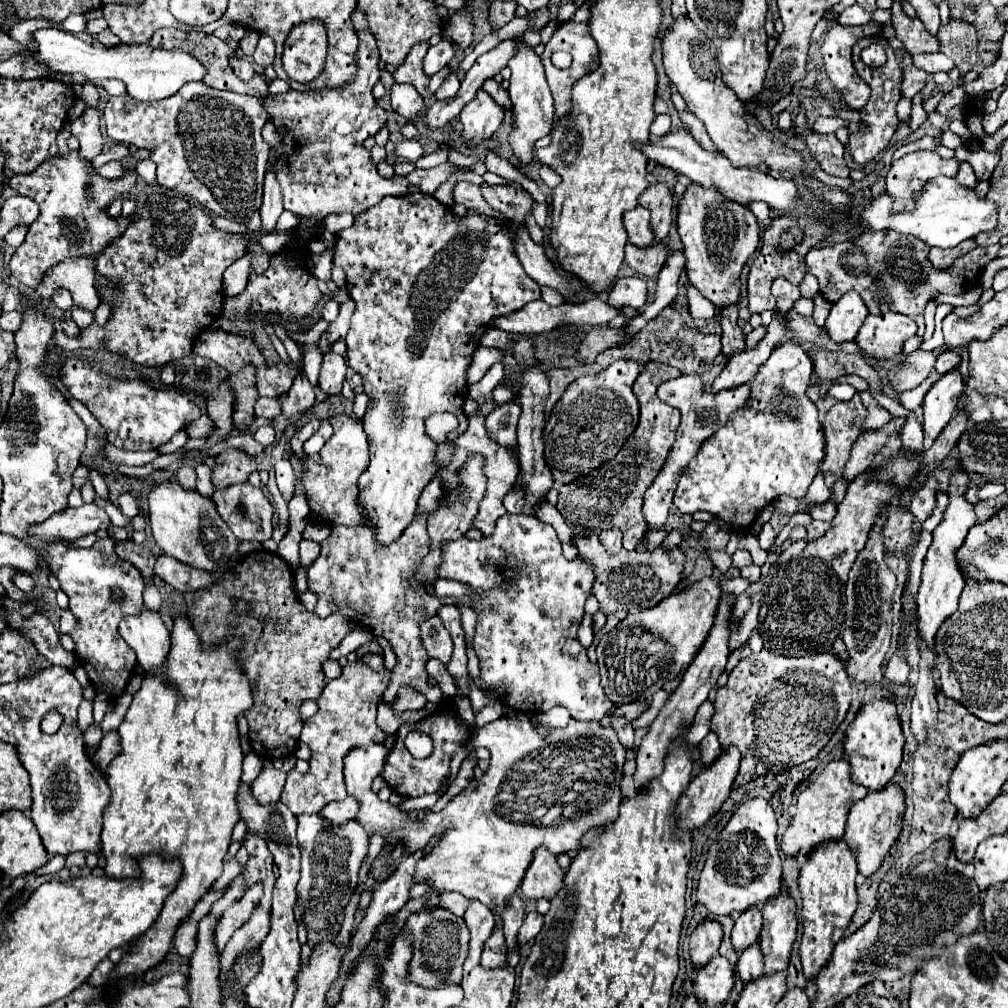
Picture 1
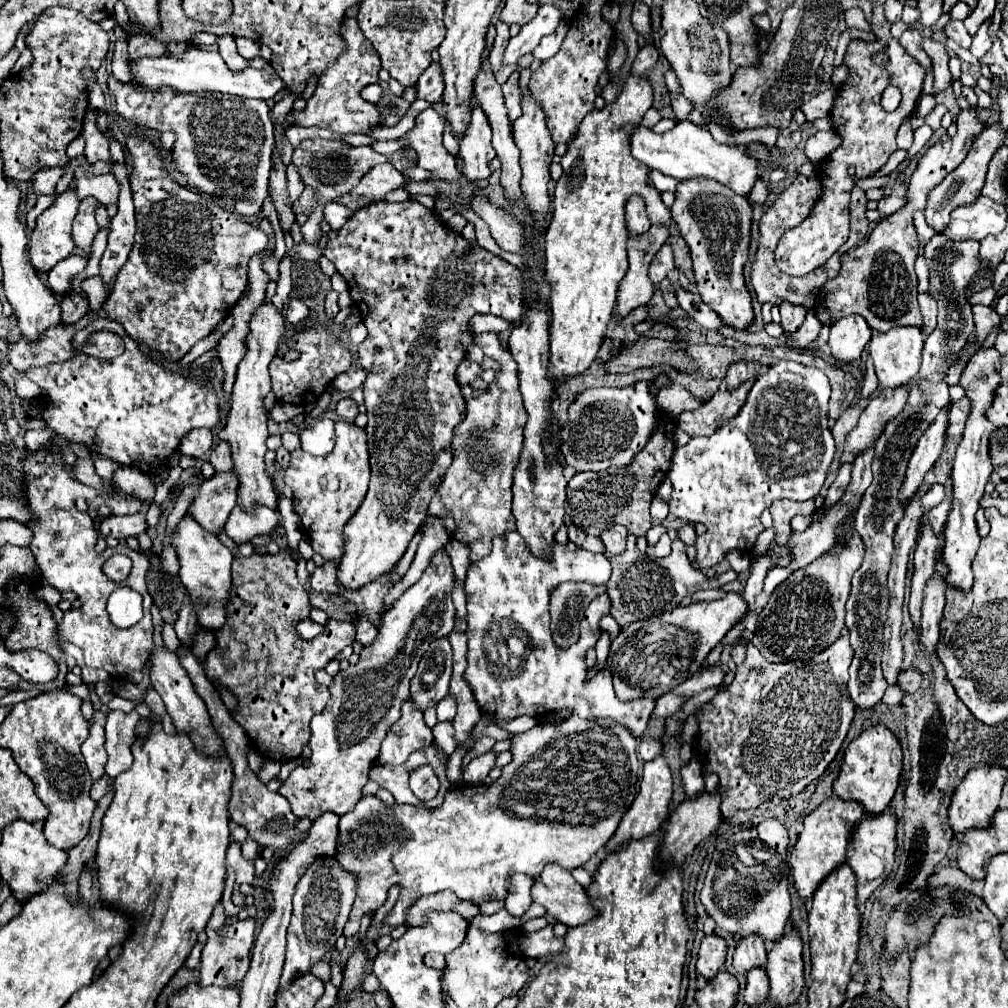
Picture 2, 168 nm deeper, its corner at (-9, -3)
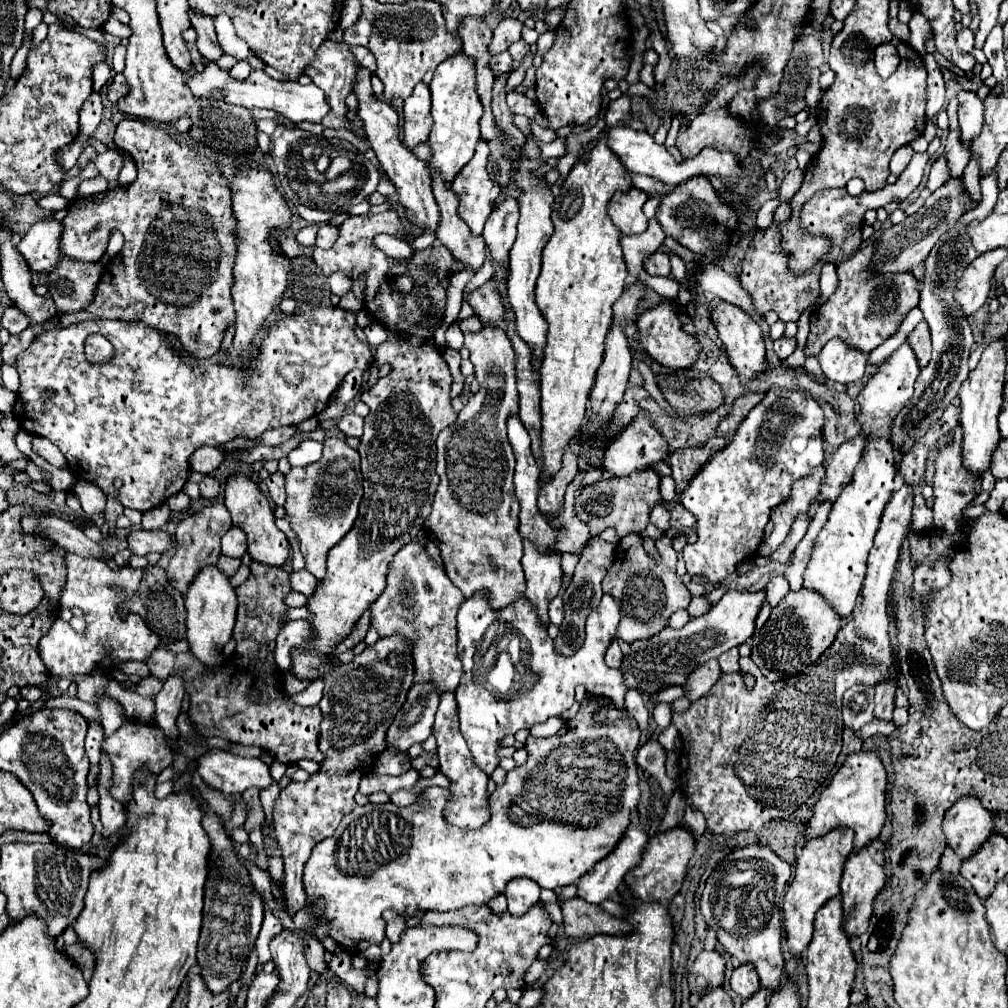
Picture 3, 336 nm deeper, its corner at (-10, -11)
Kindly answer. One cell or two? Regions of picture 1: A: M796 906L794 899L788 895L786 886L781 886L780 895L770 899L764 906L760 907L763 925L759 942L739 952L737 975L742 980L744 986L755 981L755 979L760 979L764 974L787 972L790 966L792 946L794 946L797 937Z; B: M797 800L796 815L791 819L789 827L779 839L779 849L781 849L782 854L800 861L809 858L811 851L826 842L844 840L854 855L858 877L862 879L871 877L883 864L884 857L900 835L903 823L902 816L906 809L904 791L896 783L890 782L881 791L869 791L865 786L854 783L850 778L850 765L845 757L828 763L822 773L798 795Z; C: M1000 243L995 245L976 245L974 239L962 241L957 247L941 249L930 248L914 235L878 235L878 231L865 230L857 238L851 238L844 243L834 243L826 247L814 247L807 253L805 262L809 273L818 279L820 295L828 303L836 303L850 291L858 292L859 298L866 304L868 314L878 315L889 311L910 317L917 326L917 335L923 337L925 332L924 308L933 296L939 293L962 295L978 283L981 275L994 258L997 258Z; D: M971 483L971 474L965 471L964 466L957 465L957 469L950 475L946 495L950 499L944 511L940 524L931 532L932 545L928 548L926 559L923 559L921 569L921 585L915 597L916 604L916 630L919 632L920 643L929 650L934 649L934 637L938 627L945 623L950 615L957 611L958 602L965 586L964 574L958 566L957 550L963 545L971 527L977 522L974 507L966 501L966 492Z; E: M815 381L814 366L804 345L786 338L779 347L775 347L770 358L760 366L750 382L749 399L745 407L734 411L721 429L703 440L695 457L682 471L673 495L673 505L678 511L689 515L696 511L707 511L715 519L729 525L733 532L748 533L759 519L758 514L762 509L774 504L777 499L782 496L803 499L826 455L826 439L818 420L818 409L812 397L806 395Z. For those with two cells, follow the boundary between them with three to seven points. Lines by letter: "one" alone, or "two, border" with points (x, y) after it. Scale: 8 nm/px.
A: two, border (759, 942), (758, 945), (765, 973)
B: two, border (868, 790), (847, 812), (842, 835), (843, 839)
C: two, border (976, 246), (945, 269), (935, 269), (931, 266), (927, 260), (927, 252), (931, 248)
D: one
E: one

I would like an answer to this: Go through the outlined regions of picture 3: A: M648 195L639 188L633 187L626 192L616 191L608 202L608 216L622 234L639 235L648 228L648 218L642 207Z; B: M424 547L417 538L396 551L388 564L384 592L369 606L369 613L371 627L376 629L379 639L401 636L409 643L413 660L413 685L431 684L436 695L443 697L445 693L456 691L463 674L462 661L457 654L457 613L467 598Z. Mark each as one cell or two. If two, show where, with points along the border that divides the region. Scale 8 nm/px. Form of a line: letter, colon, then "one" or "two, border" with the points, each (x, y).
A: one
B: one

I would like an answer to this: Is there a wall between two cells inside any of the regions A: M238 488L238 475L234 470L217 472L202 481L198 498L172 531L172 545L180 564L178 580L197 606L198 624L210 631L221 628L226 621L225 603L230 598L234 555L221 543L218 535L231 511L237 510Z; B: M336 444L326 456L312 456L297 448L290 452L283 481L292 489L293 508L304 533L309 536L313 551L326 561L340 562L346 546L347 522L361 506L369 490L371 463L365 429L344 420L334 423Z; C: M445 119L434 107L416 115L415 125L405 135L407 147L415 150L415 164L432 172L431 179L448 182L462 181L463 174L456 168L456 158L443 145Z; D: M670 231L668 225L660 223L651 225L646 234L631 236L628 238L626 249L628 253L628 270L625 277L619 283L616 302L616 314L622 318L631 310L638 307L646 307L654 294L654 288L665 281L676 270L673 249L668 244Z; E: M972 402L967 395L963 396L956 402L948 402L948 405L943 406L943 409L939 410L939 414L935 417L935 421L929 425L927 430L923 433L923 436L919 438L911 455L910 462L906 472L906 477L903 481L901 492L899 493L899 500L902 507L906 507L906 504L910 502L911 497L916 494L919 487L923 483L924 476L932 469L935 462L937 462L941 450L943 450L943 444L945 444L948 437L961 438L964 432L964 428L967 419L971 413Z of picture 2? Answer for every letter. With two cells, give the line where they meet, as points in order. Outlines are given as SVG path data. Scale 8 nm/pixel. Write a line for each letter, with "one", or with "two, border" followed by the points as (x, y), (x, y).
A: two, border (188, 513), (201, 525), (217, 535)
B: one
C: one
D: two, border (667, 243), (656, 252), (647, 268), (647, 275), (655, 286)
E: two, border (952, 402), (949, 406), (946, 428), (948, 436)

